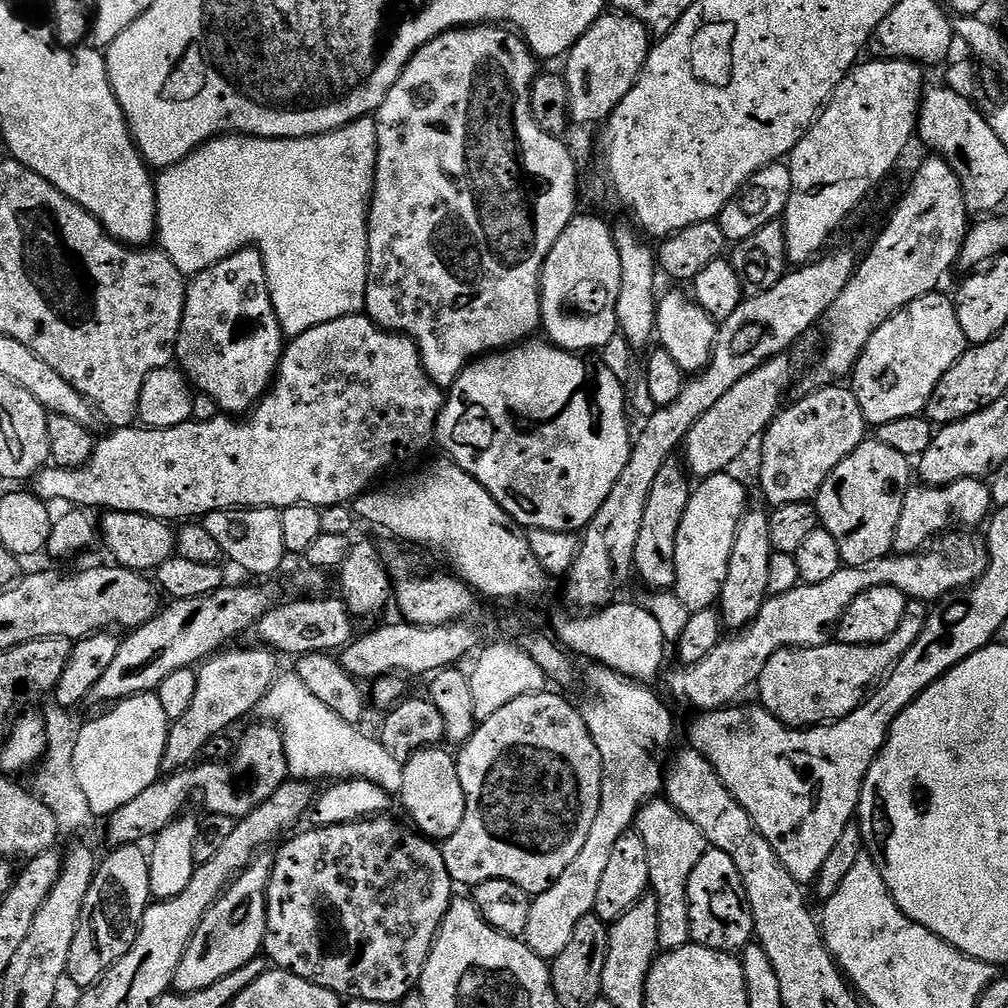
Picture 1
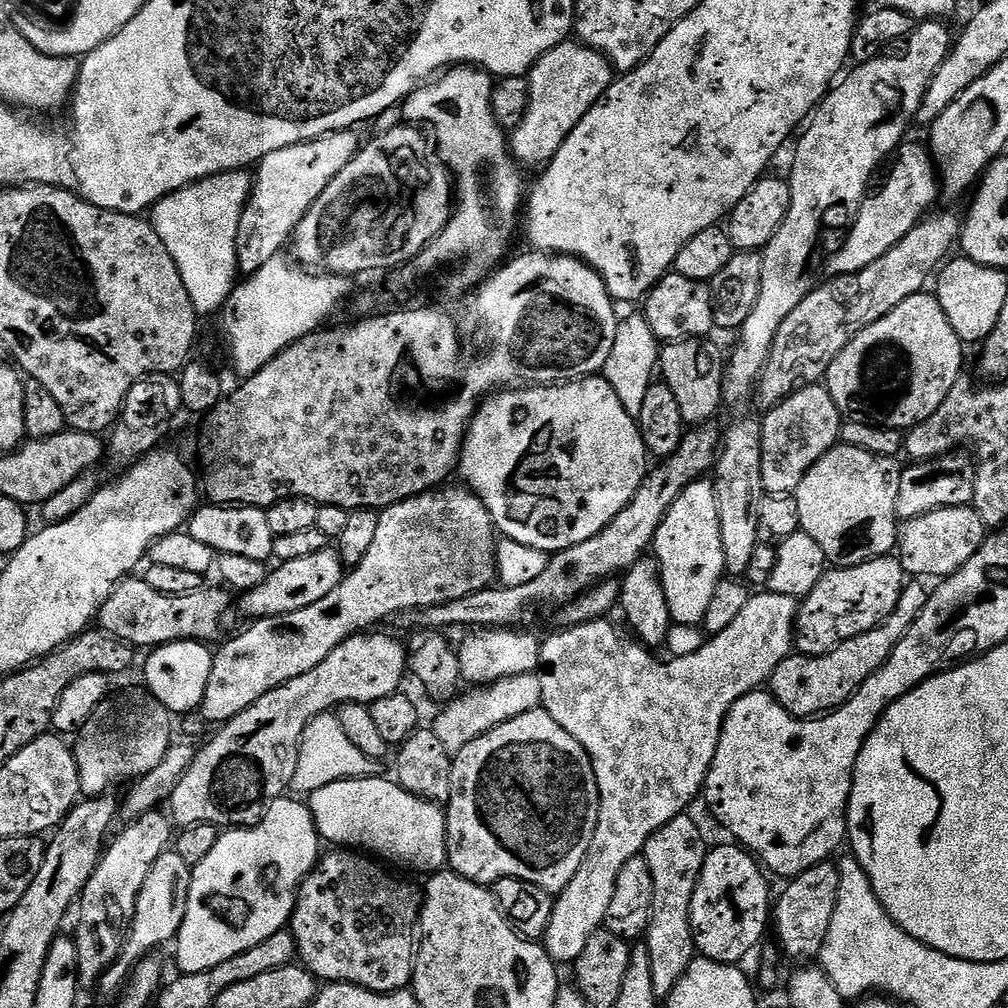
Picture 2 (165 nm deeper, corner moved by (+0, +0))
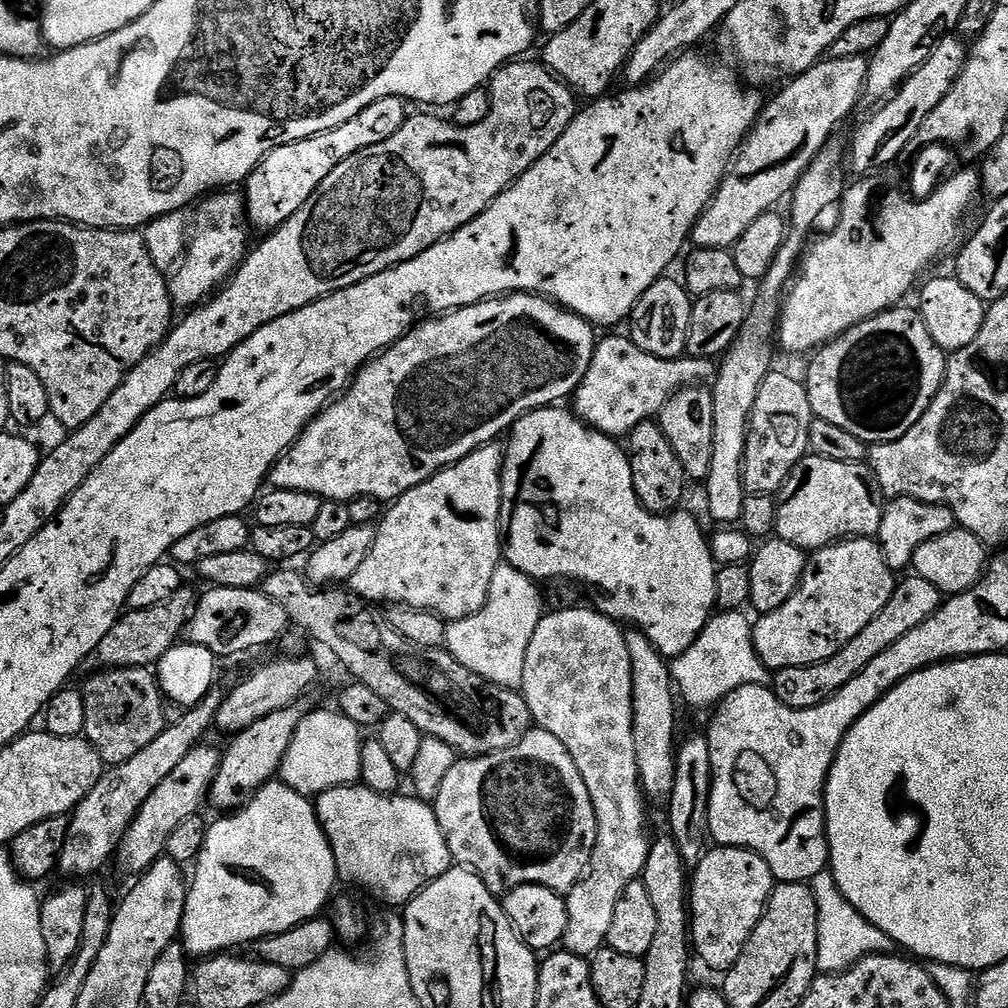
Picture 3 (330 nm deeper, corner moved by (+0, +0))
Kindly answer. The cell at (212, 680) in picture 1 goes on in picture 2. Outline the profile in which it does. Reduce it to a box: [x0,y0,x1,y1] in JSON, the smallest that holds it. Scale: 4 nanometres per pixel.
[198,486,496,726]

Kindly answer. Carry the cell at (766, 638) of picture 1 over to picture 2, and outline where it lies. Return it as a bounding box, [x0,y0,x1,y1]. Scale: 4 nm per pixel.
[538,590,798,965]

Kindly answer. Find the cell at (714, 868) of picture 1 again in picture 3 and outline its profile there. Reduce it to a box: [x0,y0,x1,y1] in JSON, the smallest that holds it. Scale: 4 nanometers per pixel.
[690,846,774,974]

